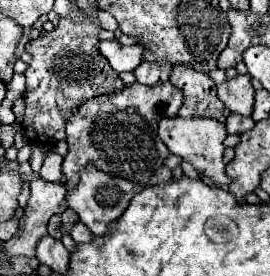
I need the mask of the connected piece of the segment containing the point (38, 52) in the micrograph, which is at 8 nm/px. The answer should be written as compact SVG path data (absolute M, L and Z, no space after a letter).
M60 18L52 32L26 44L26 52L32 54L32 62L26 68L26 114L24 114L24 136L38 146L50 146L66 140L66 122L74 116L80 104L100 94L112 94L124 88L120 76L110 68L108 60L98 52L98 32L102 28L92 22L72 22Z

